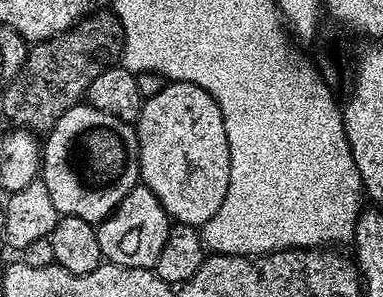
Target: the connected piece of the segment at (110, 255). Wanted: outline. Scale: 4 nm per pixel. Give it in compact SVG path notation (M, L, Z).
M136 184L114 210L97 226L100 251L111 265L123 265L133 269L153 269L168 235L172 218L164 211L160 199L144 184Z

